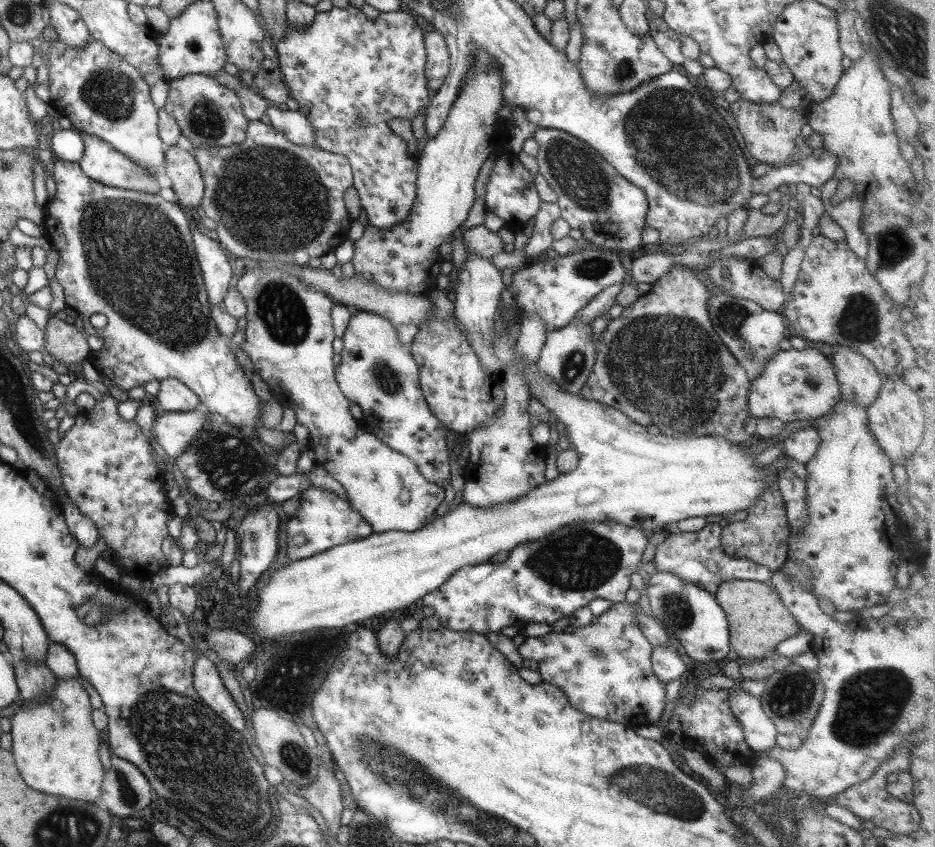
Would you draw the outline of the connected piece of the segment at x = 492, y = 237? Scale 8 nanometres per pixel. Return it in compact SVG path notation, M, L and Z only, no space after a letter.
M484 225L474 226L462 233L468 256L477 254L481 258L490 259L504 254L505 244L500 235L489 231Z

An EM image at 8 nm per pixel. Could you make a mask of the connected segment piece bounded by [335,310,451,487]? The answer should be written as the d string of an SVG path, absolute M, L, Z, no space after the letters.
M354 310L342 340L344 345L341 352L342 360L335 368L335 377L344 396L351 404L358 404L362 408L361 425L367 426L366 431L375 434L392 450L410 458L428 482L444 487L450 478L450 456L446 434L451 430L429 409L419 384L420 367L412 357L410 346L398 339L397 327L380 314Z

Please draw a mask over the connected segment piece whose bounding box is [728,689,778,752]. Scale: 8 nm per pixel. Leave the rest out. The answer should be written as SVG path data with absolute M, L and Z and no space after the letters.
M732 689L728 697L729 706L741 725L747 746L753 751L767 751L777 746L777 731L768 714L761 706L760 697Z

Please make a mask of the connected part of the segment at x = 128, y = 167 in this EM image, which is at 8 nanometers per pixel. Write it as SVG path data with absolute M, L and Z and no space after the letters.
M80 132L79 134L85 145L79 166L87 178L104 186L159 194L161 188L157 177L136 165L124 154L113 150L99 137Z

